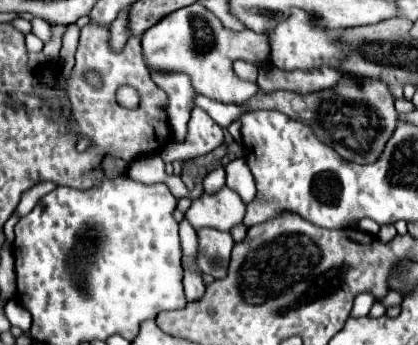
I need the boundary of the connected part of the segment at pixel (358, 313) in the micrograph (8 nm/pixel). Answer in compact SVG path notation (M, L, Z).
M361 293L359 297L355 297L355 303L353 303L353 311L351 311L351 317L365 317L369 313L369 309L373 307L375 303L375 295L373 293Z

